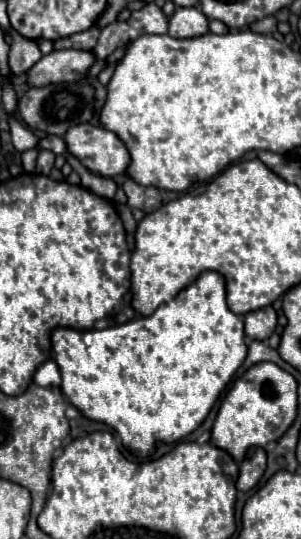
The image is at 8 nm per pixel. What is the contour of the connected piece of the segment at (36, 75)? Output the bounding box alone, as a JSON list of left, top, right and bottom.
[29,50,95,86]

